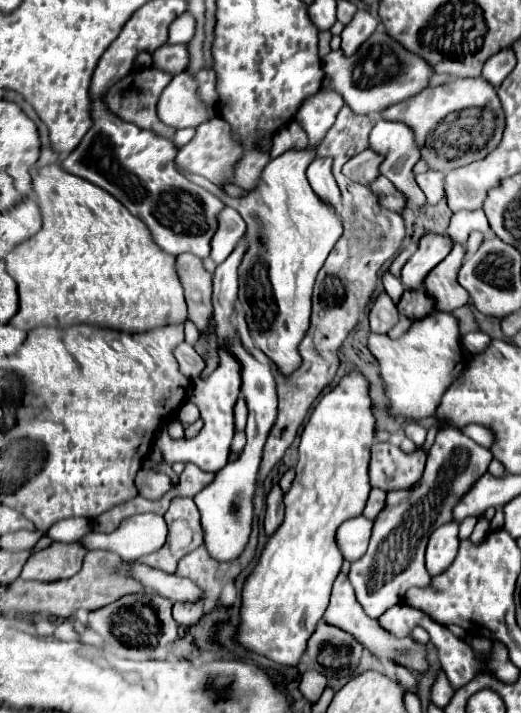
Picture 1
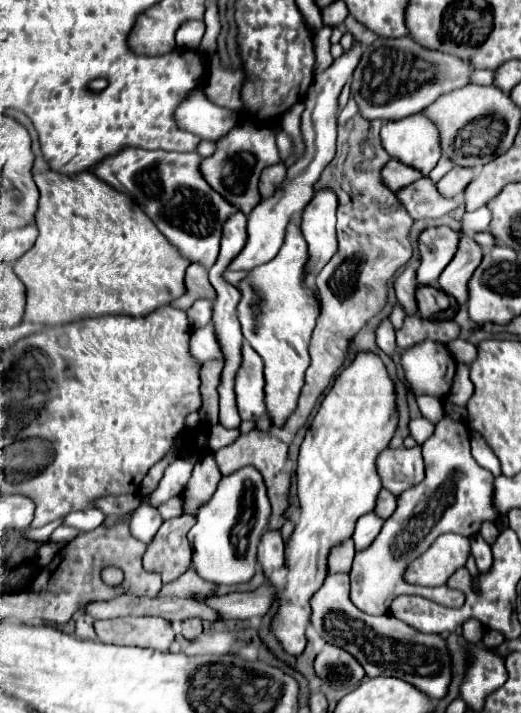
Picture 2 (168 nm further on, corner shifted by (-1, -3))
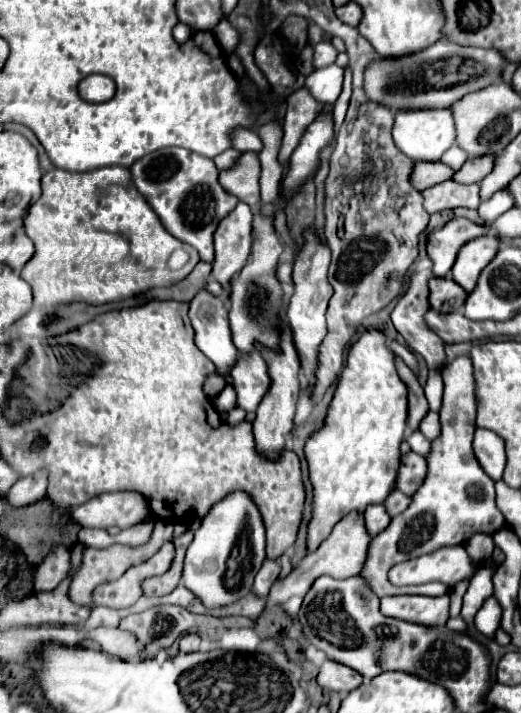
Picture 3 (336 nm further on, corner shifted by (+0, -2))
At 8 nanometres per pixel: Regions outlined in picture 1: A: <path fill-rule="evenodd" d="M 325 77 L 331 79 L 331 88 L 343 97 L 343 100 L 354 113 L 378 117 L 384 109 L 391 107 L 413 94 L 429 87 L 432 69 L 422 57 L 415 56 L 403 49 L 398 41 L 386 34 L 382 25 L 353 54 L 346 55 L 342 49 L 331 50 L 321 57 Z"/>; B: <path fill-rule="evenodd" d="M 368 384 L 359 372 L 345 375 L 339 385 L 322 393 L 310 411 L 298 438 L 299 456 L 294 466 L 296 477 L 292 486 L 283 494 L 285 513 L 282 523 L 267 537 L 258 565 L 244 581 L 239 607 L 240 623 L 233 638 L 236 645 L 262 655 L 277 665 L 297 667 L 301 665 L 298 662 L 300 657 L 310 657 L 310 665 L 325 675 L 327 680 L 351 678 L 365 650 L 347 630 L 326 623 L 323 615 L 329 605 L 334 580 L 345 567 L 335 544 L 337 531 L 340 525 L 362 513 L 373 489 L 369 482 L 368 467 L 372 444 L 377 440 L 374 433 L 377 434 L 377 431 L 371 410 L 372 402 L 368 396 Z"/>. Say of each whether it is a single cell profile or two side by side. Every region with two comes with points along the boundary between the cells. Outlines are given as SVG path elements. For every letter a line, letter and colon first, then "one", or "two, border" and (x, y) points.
A: one
B: two, border (322, 620), (314, 626), (307, 638), (305, 656)

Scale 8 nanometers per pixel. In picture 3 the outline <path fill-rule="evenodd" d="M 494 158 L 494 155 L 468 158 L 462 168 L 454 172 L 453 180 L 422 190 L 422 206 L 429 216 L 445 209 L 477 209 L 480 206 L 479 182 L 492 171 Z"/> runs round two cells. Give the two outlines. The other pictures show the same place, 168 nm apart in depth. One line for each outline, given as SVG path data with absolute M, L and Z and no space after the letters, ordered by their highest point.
M483 155L482 158L468 158L462 168L454 172L453 181L460 184L479 184L494 166L494 155Z
M453 180L428 187L421 192L422 206L431 216L445 209L469 208L480 206L479 184L460 184Z

